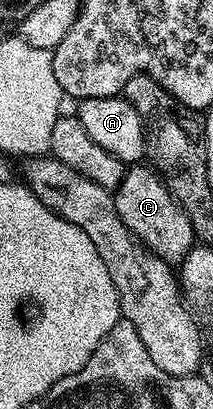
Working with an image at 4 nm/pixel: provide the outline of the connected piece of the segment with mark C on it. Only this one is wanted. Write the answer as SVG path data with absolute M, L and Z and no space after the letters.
M134 165L127 170L120 185L113 188L112 194L116 213L120 213L120 221L128 225L128 229L138 238L139 243L143 243L163 262L171 265L181 264L183 257L195 246L196 236L192 221L188 221L188 213L184 213L182 206L167 189L165 179L149 165Z

